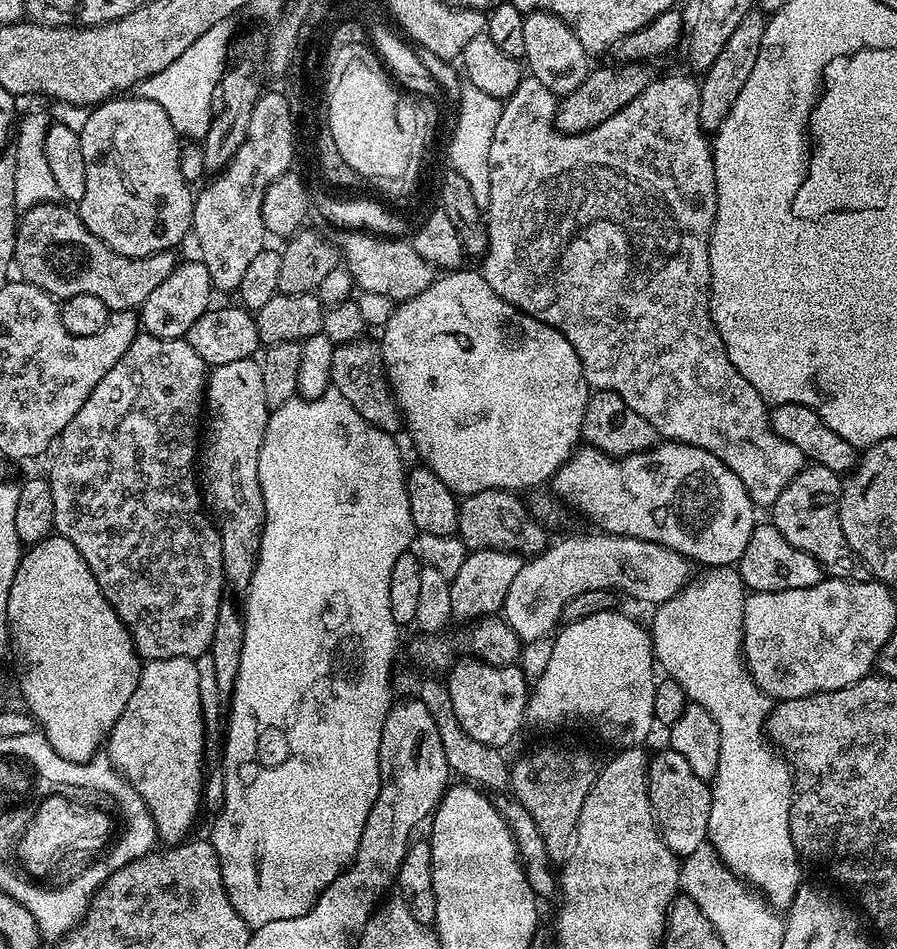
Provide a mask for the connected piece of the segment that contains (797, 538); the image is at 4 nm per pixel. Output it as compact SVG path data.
M809 466L788 490L774 502L770 509L772 525L790 542L798 546L816 563L817 573L829 576L863 576L869 571L868 563L861 558L858 550L846 538L836 513L836 486L838 476L831 467Z

